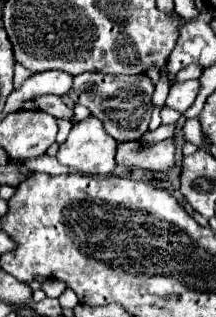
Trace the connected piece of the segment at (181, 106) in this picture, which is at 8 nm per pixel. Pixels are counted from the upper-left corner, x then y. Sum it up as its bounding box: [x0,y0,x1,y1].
[166,80,200,112]

